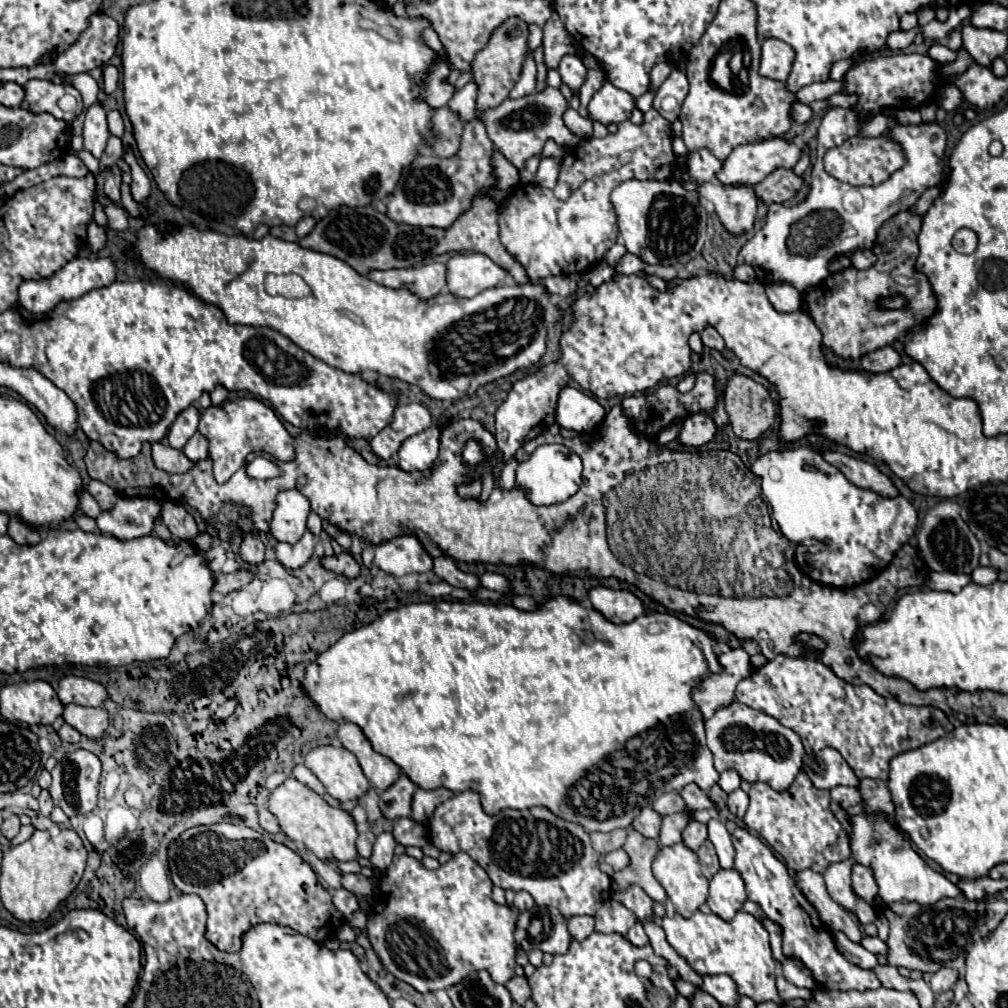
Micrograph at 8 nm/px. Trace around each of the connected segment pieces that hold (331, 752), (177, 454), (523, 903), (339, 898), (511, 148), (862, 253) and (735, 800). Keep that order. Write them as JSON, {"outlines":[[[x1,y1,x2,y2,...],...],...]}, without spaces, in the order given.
{"outlines":[[[315,747,305,755,303,765,317,775,327,793,339,801,361,799,369,789,369,781,359,767,357,757,345,747]],[[153,443,153,461,157,469,167,473,183,473,193,467,193,461,189,461,181,451,163,443]],[[517,891,513,905,515,905,519,911,525,911,525,909,531,909,531,907,535,905,535,901,533,901,533,897,531,897,527,891]],[[337,889,337,891,333,893,333,905,337,907,337,911,339,911,343,917,347,917,347,915,351,915,353,911,359,909,357,897,355,897,353,893,349,893,347,889]],[[545,87,543,91,525,95,521,99,505,99,497,109,487,109,481,119,485,121,489,139,495,143,495,147,501,149,501,153,505,153,505,157,513,161,517,169,523,169,523,163,531,155,537,155,547,139,553,139,557,145,565,145,567,139,577,139,563,123,563,113,567,107,569,103,559,89]],[[857,249,857,251,851,255,851,263,853,263,853,267,857,267,857,269,867,269,867,267,871,267,875,261,877,261,877,257,875,257,875,253,873,253,871,249]],[[737,789,737,791,733,791,733,793,729,795,729,807,731,807,731,813,733,813,733,815,743,817,745,811,747,811,747,805,749,805,749,797,747,797,747,793,743,793,741,789]]]}

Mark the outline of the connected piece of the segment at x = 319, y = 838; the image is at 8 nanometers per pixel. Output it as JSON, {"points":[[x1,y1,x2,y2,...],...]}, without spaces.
{"points":[[287,777,273,791,269,799,269,811,279,819,279,827,289,839,303,843,319,859,353,861,357,857,357,849,355,849,357,829,351,813,339,807,331,807,321,795,317,795,313,789,309,789,295,777]]}

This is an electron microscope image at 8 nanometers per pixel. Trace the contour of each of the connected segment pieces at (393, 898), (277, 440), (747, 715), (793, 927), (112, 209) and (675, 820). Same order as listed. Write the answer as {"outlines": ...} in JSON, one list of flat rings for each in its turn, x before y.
{"outlines":[[[463,851,455,853,435,871,425,869,409,855,395,855,391,867,387,867,385,875,379,879,379,891,367,919,367,937,385,971,413,985,419,993,449,989,471,971,479,969,489,971,497,983,507,983,511,977,515,977,517,943,513,939,513,929,517,915,507,905,497,905,491,899,491,887,493,883,485,869]],[[237,397,235,401,225,401,223,405,211,405,205,409,199,421,199,433,209,443,209,455,219,483,225,483,249,453,267,453,277,461,293,461,295,457,293,437,287,433,275,411,253,397]],[[739,701,725,709,719,709,711,719,707,719,705,731,707,745,715,755,715,769,719,773,735,769,741,779,749,783,763,781,769,783,775,791,785,791,795,781,801,769,801,759,805,755,801,737,793,729,783,727,777,719,755,711]],[[737,827,731,833,733,845,735,845,735,869,741,873,747,889,747,899,761,905,763,913,781,925,783,929,783,953,787,957,799,959,813,975,813,979,823,989,837,989,837,991,867,991,867,989,879,989,881,983,875,977,873,971,861,969,853,963,849,963,835,947,833,935,819,919,815,907,807,901,807,897,797,889,793,877,789,875,787,867,773,855,773,851,755,835,751,835,747,829]],[[115,203,108,204,105,207,105,213,107,213,111,229,127,229,127,215,119,205,115,205]],[[685,807,679,813,665,815,663,817,663,825,661,825,659,843,661,845,675,845,677,841,681,841,681,833,687,827,689,821,693,821,693,809,689,809,689,807]]]}

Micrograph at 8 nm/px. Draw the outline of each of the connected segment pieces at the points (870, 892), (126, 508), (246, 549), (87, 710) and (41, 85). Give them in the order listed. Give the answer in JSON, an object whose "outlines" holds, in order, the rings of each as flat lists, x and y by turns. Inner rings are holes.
{"outlines":[[[855,863,851,869,851,879,853,879,853,891,867,903,873,903,873,899,877,897,877,883,871,867]],[[119,497,113,509,101,511,97,525,101,533,117,539,133,539,149,535,153,521,159,517,159,503,151,497]],[[251,531,251,533,243,535,239,553,247,563,253,563,253,565,259,565,265,559,265,545,261,541,259,531]],[[73,703,65,705,63,719,73,725,81,735,91,739,101,739,109,725,109,717,103,707,81,707]],[[31,79,29,83,25,83,25,101,23,101,21,107,29,109,31,113,47,111,47,113,51,113,57,119,63,119,67,123,77,119,83,111,81,93,75,87,71,87,67,83,53,83,53,81,47,81,47,79],[63,95,73,95,77,99,77,109,75,111,67,113,59,107,59,99]]]}

